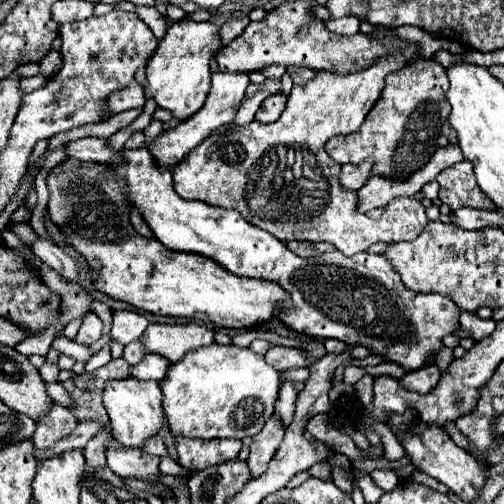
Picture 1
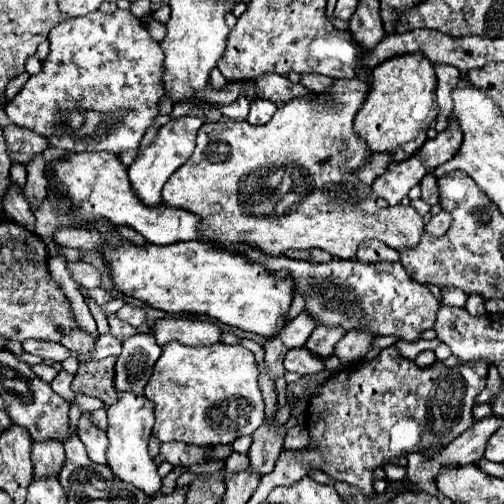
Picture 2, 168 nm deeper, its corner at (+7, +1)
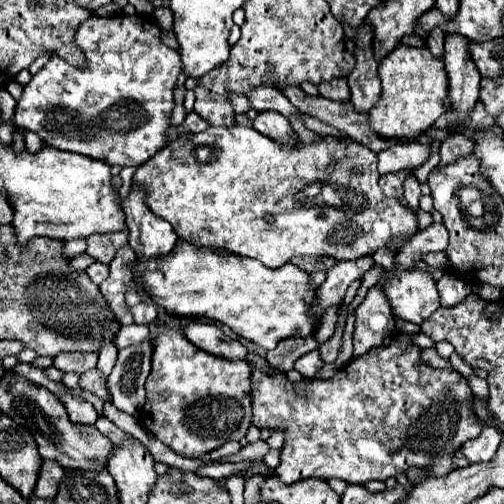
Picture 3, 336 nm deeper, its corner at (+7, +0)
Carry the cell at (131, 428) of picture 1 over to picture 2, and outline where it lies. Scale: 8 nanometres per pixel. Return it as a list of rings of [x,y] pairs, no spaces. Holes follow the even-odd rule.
[[[120,392],[116,404],[108,408],[108,428],[106,428],[110,440],[106,452],[108,466],[120,480],[134,484],[136,488],[144,490],[148,496],[158,492],[162,486],[162,478],[158,476],[158,466],[148,456],[148,438],[152,434],[152,428],[154,428],[154,402],[148,400],[146,396],[134,392]]]

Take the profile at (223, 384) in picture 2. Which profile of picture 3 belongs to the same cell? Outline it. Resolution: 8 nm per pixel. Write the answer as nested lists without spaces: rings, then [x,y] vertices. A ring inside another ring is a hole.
[[[168,329],[164,333],[160,333],[154,341],[152,341],[152,371],[146,379],[146,403],[142,407],[140,413],[140,421],[142,425],[152,431],[156,435],[158,441],[162,441],[166,447],[170,447],[174,453],[182,455],[182,457],[190,457],[190,459],[198,459],[218,447],[222,447],[228,441],[240,441],[242,437],[246,437],[246,431],[250,427],[252,421],[252,399],[250,399],[250,365],[248,363],[228,363],[228,359],[216,359],[214,355],[208,355],[196,347],[192,347],[192,343],[188,343],[188,339],[184,339],[182,331],[178,329]]]

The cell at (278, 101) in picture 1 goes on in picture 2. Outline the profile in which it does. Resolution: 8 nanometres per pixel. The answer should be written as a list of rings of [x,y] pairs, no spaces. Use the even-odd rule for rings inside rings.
[[[252,100],[250,106],[250,114],[248,114],[248,122],[250,124],[266,124],[270,122],[272,114],[276,112],[276,104],[268,102],[268,100]]]

